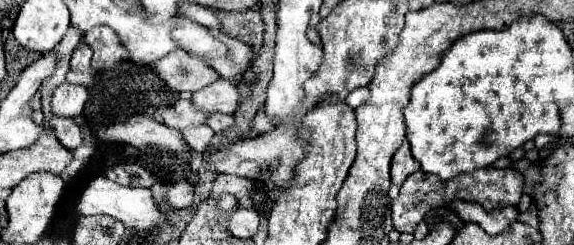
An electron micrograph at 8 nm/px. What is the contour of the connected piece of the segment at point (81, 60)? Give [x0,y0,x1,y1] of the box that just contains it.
[71,46,91,72]

